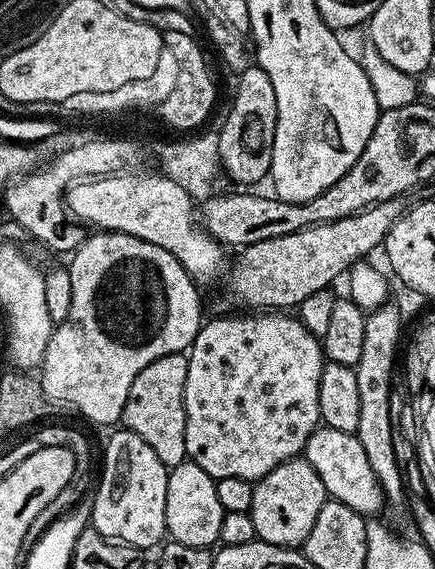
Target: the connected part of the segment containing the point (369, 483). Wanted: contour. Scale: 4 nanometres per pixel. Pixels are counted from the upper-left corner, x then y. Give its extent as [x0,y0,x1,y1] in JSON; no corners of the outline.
[303,426,386,518]

